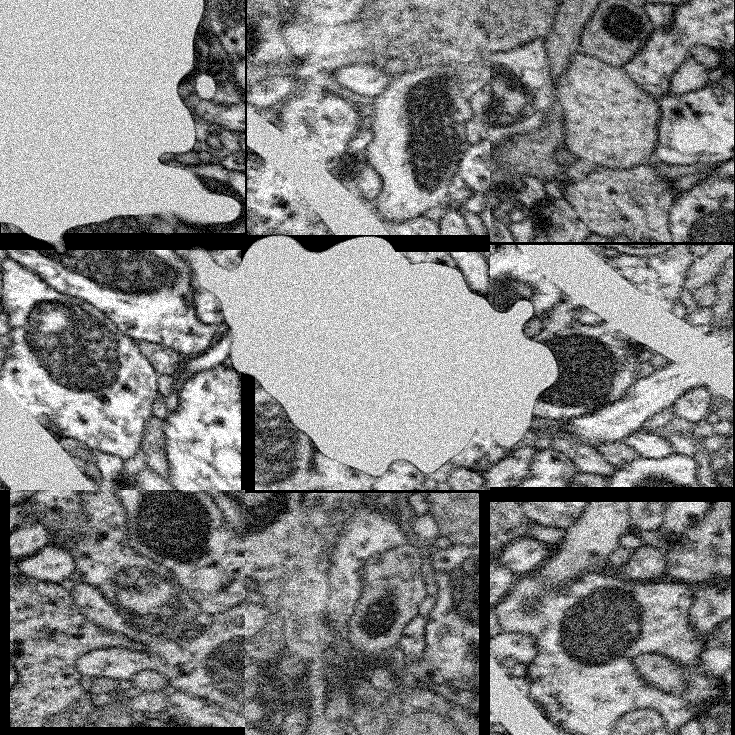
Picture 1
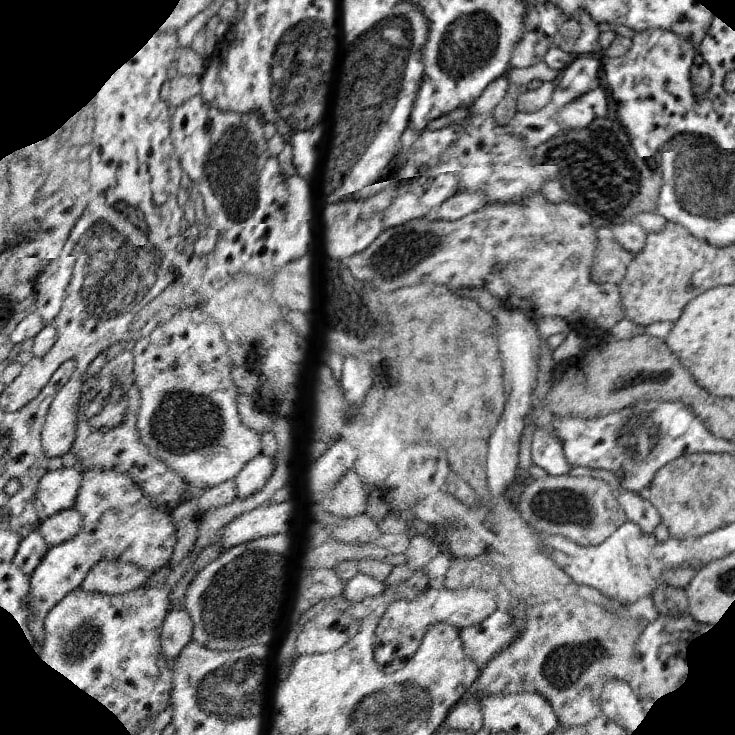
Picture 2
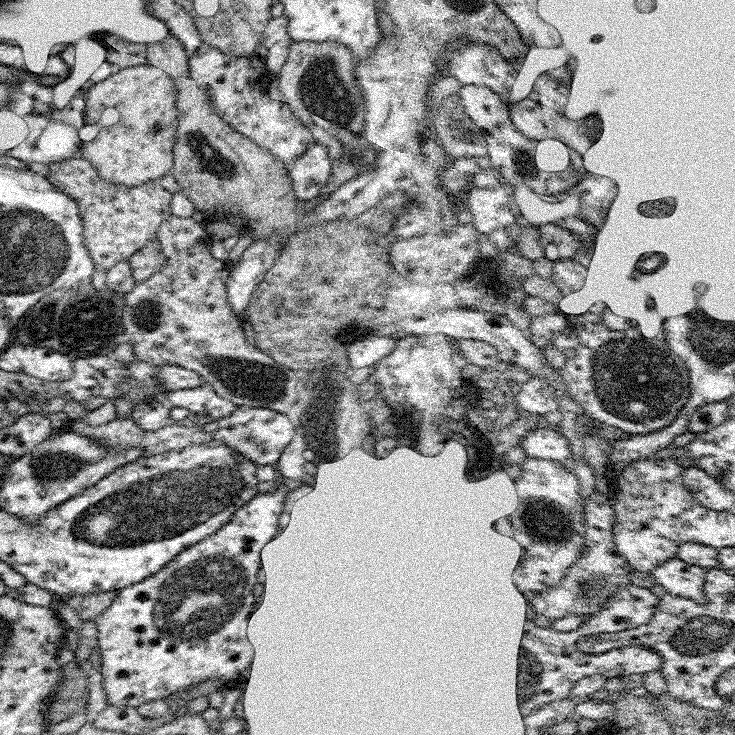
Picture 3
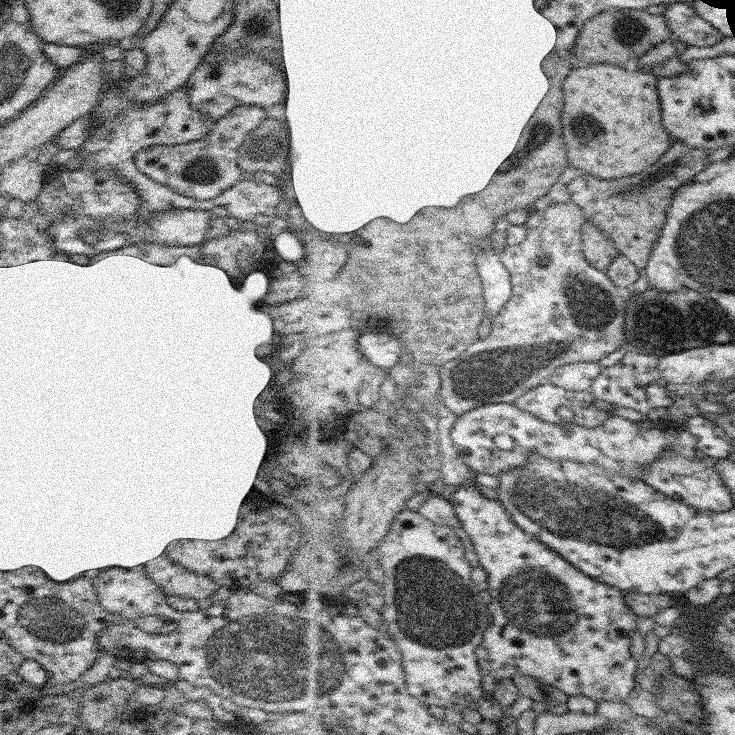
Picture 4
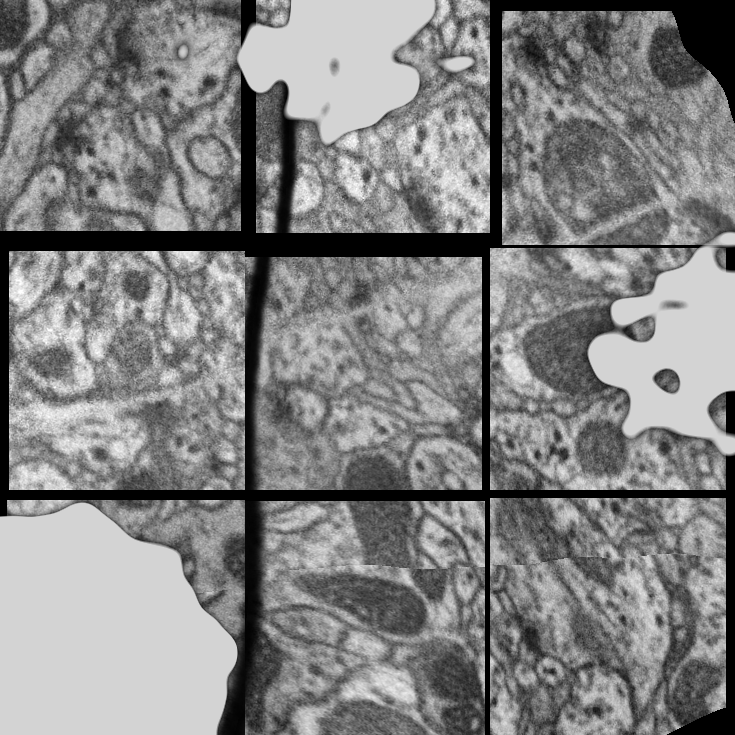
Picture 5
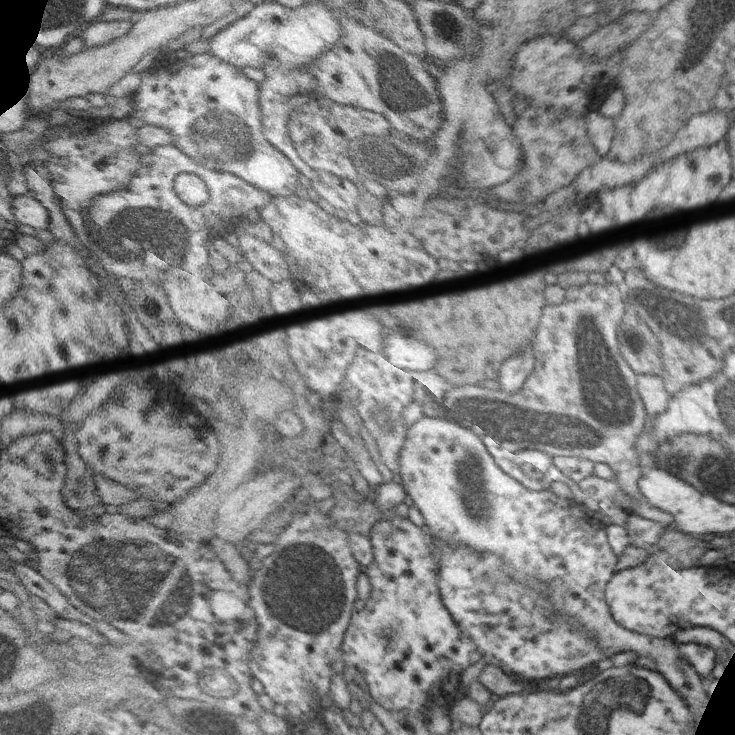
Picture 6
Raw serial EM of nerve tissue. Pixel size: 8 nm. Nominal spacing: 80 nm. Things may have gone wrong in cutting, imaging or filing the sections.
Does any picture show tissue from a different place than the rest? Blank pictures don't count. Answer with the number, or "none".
none

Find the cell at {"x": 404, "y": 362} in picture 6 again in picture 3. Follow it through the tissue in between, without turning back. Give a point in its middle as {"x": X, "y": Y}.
{"x": 367, "y": 351}

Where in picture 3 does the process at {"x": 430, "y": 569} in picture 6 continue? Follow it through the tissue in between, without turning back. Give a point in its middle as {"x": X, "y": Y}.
{"x": 189, "y": 623}

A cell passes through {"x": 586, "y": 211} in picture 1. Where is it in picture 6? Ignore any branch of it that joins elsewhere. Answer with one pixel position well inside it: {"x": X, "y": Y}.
{"x": 689, "y": 336}

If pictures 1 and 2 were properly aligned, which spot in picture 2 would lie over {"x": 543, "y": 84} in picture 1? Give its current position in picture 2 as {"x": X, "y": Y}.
{"x": 689, "y": 408}

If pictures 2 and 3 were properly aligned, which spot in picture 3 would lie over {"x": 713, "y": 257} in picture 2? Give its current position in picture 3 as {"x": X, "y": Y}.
{"x": 88, "y": 200}

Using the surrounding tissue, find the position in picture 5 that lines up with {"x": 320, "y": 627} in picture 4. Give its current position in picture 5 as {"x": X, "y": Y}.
{"x": 592, "y": 240}

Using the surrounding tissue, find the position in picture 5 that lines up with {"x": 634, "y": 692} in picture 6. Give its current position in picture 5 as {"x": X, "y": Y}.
{"x": 687, "y": 707}

